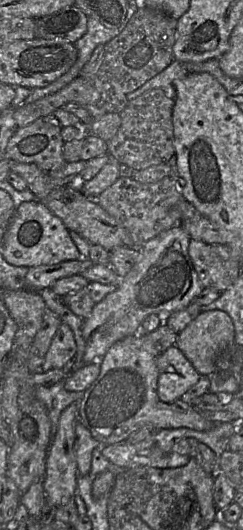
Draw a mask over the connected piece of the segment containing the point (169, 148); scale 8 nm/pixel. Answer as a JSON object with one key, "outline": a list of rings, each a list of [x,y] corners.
{"outline":[[[152,89],[128,102],[119,114],[121,125],[117,134],[107,142],[110,156],[136,171],[168,164],[176,154],[173,128],[174,105],[175,100],[168,98],[162,89]]]}

